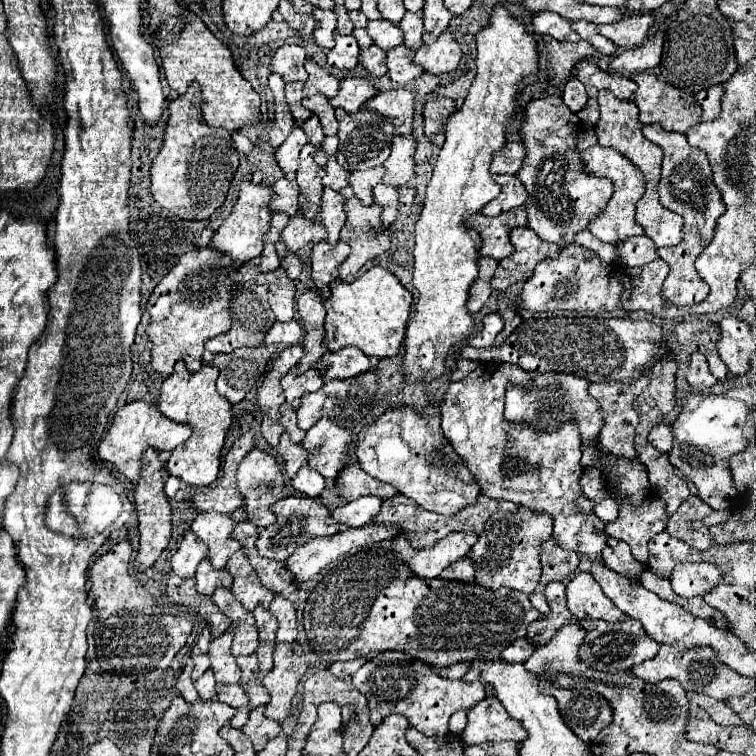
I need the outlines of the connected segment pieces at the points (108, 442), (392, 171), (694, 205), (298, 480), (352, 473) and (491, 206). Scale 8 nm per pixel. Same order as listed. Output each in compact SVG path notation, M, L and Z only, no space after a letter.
M131 401L127 405L123 405L113 419L111 429L107 431L105 439L101 441L97 453L103 461L115 465L131 483L139 481L139 469L141 465L141 455L149 449L155 447L159 451L173 451L177 445L185 443L191 437L193 429L189 425L171 421L169 417L165 417L157 405L145 403L145 401Z
M395 135L393 137L391 157L383 163L383 167L387 169L383 183L393 185L393 187L401 187L413 177L415 149L417 149L417 143L411 135Z
M645 125L643 135L657 143L663 149L663 165L661 165L661 181L659 181L659 197L661 203L679 213L685 219L683 227L683 241L675 247L661 247L659 257L669 263L669 277L663 283L661 297L669 305L691 307L701 303L709 295L709 286L705 283L695 269L695 259L703 253L703 249L713 239L713 227L717 225L717 217L723 215L725 205L721 201L719 189L713 185L711 167L707 155L695 147L691 147L683 133L671 133L661 129L659 125Z
M303 465L297 477L291 481L291 485L303 495L319 497L321 491L325 489L325 477L321 473L315 473L315 469L311 469L309 465Z
M359 463L349 465L339 473L337 487L339 487L339 495L345 501L353 501L353 499L359 499L363 495L375 495L375 497L381 497L381 499L389 499L389 497L397 495L393 485L387 485L387 483L383 483L379 479L369 477L359 467Z
M493 175L493 181L499 183L503 189L501 189L497 199L489 201L481 209L481 213L485 213L485 215L499 215L499 213L505 213L509 209L521 207L525 203L527 191L525 191L523 183L515 175Z

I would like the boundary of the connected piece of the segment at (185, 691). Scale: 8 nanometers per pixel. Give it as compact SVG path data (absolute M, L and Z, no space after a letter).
M187 663L182 670L181 677L177 679L175 688L180 696L185 697L185 701L193 703L197 701L199 693L195 693L195 685L193 685L193 679L191 679L191 671L193 671L193 663Z

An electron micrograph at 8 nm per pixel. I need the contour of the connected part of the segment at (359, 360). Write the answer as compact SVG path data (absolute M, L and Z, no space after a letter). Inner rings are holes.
M345 347L341 351L327 351L319 363L315 363L313 367L317 367L323 377L329 381L329 379L347 379L347 377L355 377L359 373L365 373L371 363L369 363L369 357L355 349L355 347Z

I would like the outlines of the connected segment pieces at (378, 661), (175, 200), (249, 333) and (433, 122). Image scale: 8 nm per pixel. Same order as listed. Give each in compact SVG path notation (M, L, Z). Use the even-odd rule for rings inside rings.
M383 651L375 655L351 677L351 681L367 697L373 725L379 725L391 713L403 713L411 727L423 735L447 735L447 721L453 713L471 711L479 701L485 699L483 681L449 681L441 677L435 667L403 651Z
M189 85L185 95L179 95L175 101L169 103L169 123L165 129L163 147L151 165L151 193L153 193L155 201L161 207L171 209L181 219L189 219L189 221L191 219L197 219L197 221L207 219L223 205L237 165L239 165L239 157L233 147L231 135L225 129L209 127L203 121L201 89L199 89L199 85Z
M249 283L249 285L241 287L239 291L233 291L231 301L229 301L229 309L231 309L231 319L233 319L229 333L207 339L205 349L211 353L231 353L237 347L261 347L263 337L267 335L267 329L271 329L271 325L275 323L275 313L271 313L271 307L267 301L267 287L257 285L257 283Z
M437 97L425 103L425 111L423 111L425 129L423 131L431 143L443 145L445 141L443 123L445 123L445 117L451 115L451 111L455 111L455 103L453 99L447 99L447 97Z

